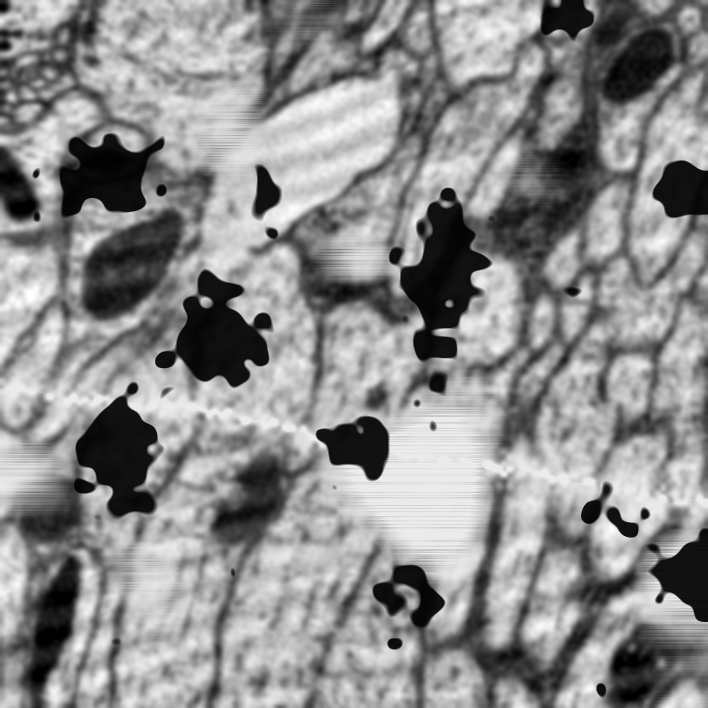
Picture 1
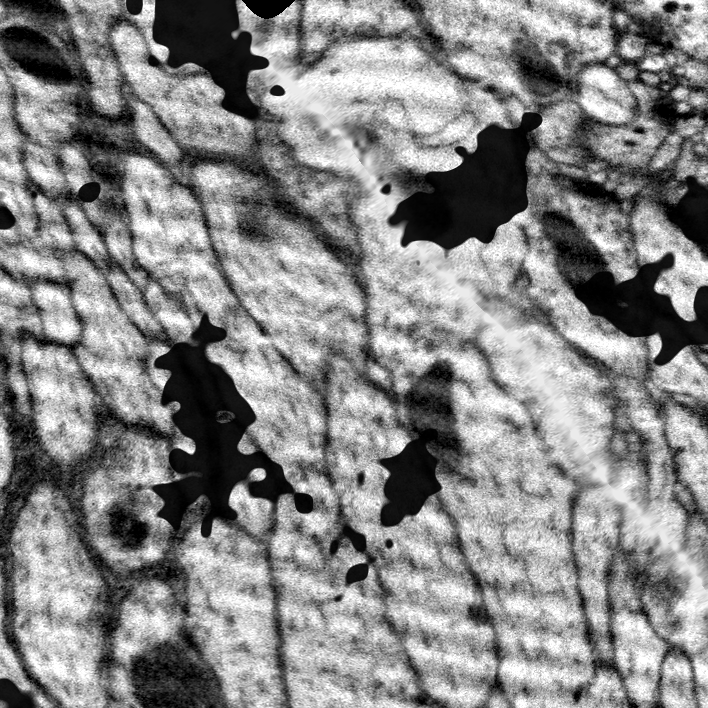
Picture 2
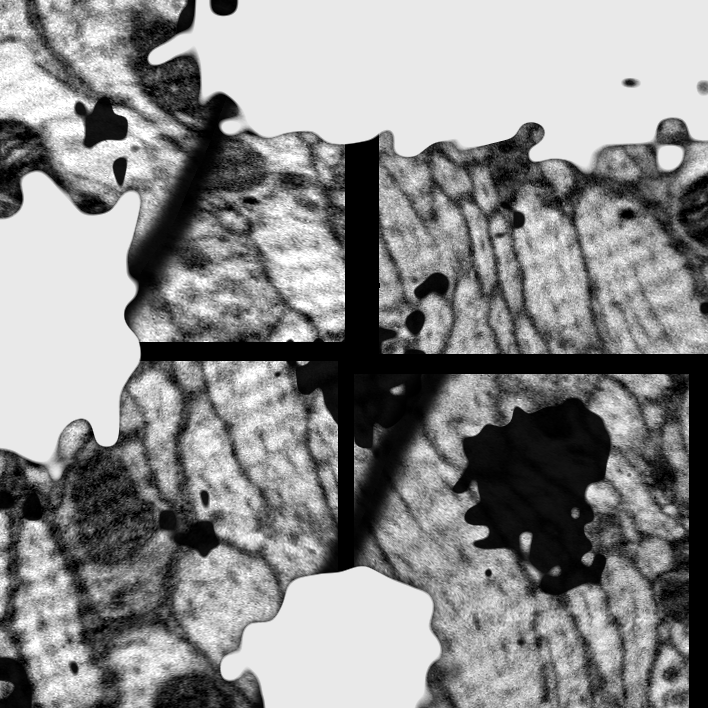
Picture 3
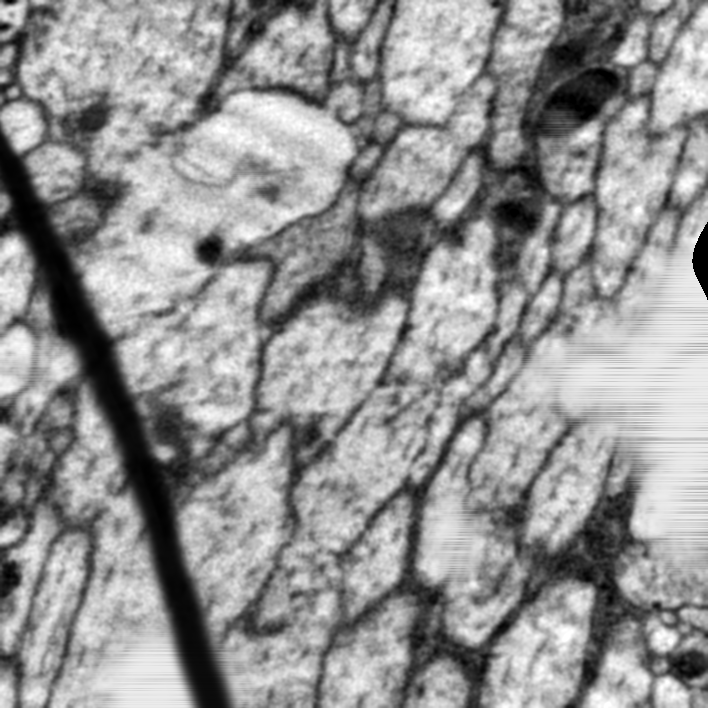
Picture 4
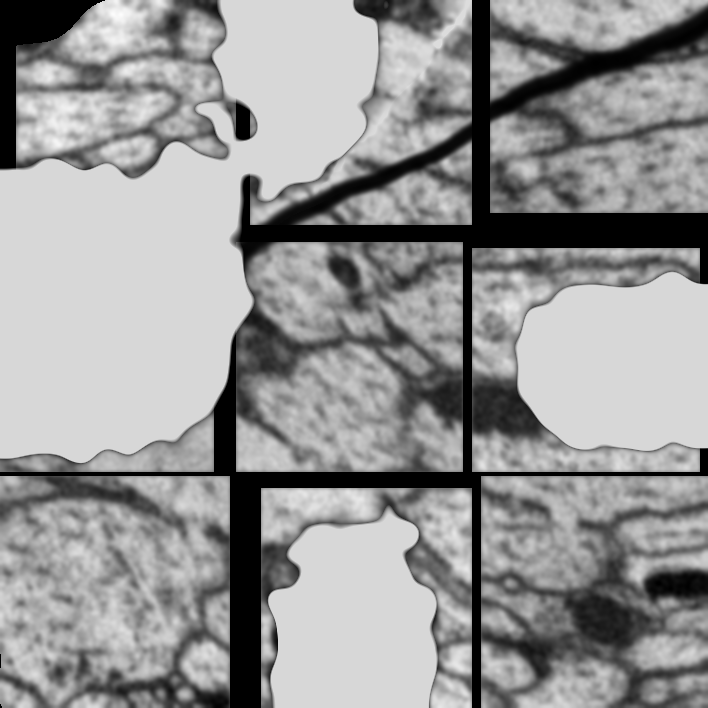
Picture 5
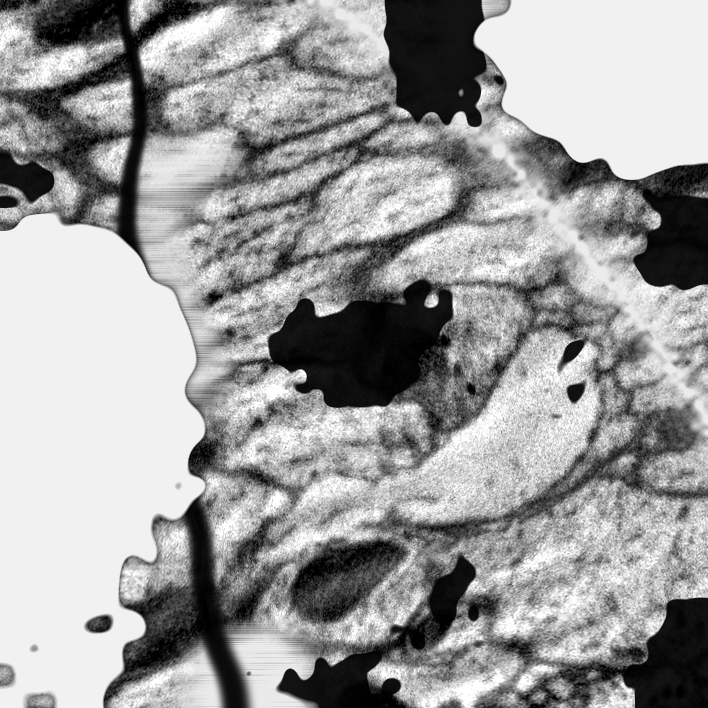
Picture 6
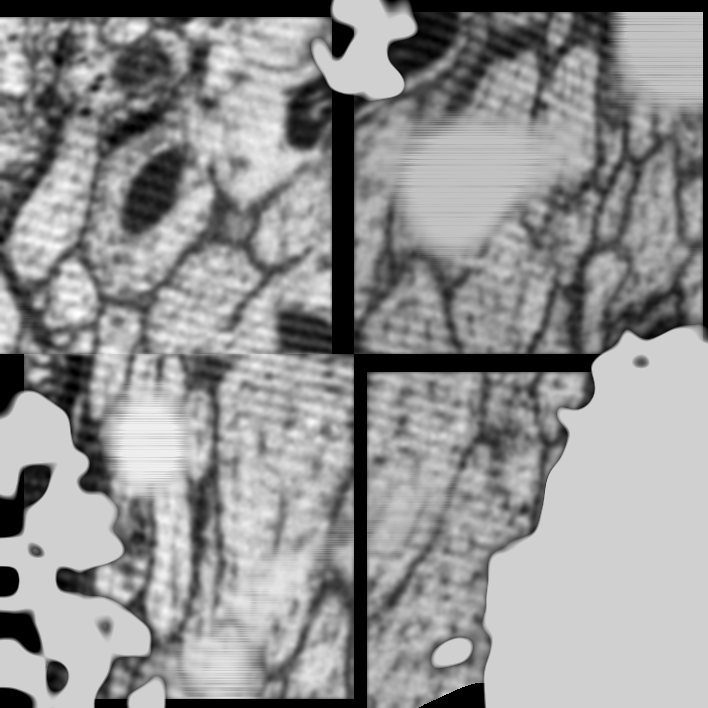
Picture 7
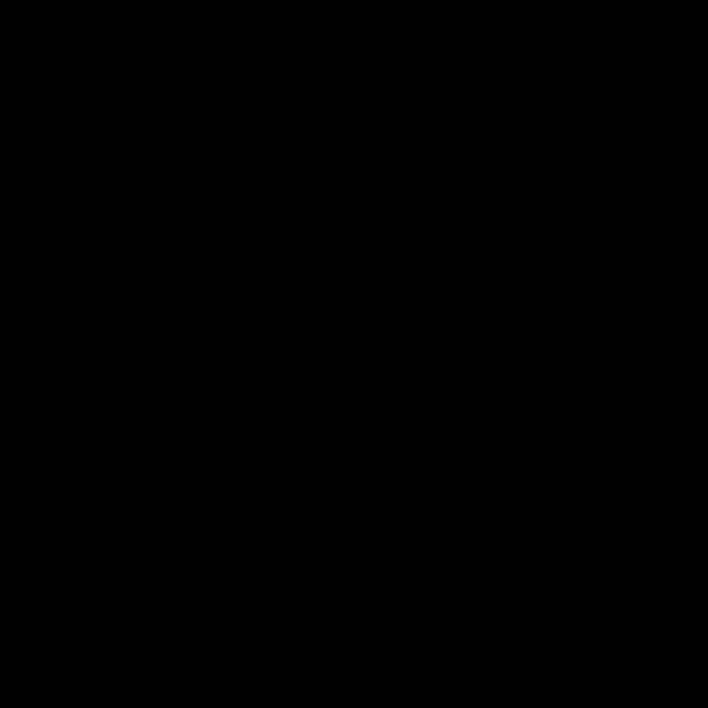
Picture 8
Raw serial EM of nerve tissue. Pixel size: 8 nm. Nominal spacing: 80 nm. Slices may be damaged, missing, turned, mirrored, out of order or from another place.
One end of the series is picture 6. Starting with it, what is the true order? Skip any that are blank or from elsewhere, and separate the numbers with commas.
6, 1, 5, 4, 2, 7, 3

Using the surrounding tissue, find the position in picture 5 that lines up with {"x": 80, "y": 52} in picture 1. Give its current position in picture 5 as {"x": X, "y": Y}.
{"x": 151, "y": 678}

